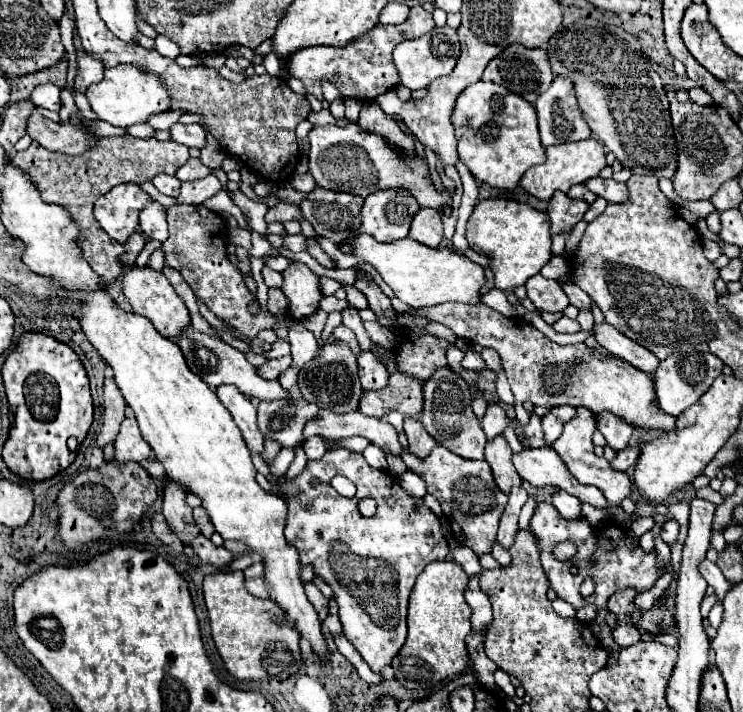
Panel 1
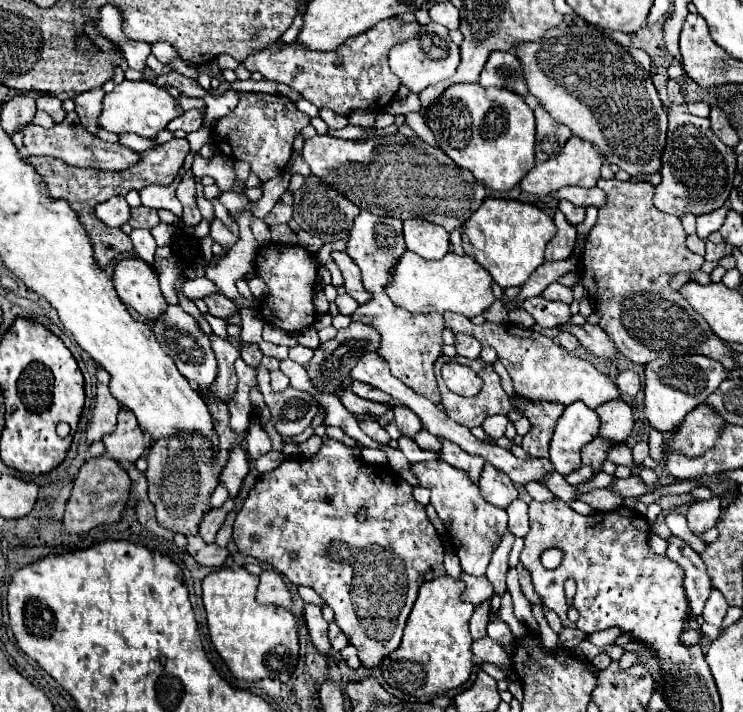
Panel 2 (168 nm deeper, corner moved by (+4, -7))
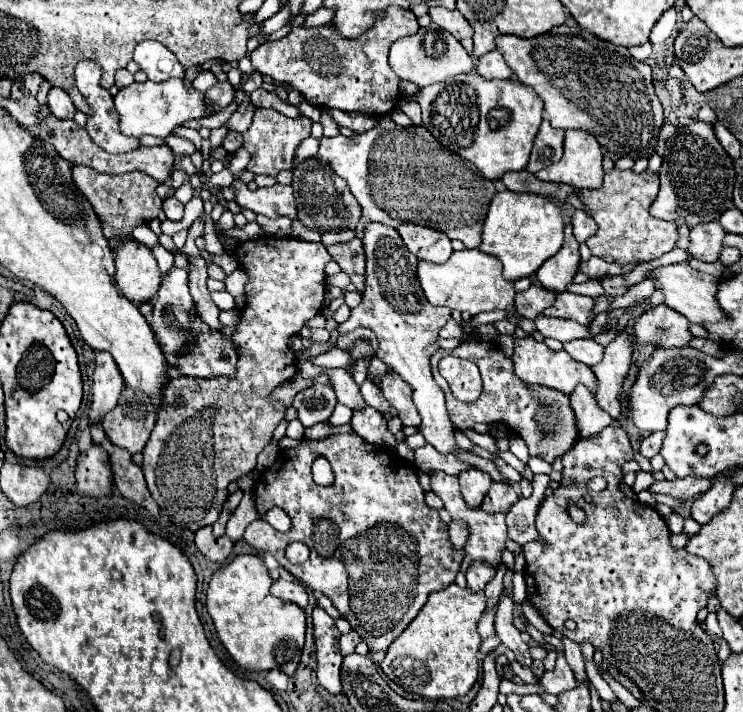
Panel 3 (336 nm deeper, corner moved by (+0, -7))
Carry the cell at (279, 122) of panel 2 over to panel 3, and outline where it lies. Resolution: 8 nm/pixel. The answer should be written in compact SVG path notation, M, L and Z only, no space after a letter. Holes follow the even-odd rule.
M255 108L253 122L247 132L243 132L243 148L251 154L247 170L253 174L267 174L277 176L281 170L293 168L293 154L295 148L303 138L311 134L311 120L301 118L287 118L285 114L273 110L273 108Z

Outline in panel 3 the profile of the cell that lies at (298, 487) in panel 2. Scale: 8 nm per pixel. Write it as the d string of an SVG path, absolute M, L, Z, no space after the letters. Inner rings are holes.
M333 434L319 442L305 440L299 448L279 450L275 464L267 470L267 474L257 478L253 500L259 516L247 526L243 540L259 552L271 552L281 568L291 572L307 588L325 594L339 610L341 618L345 618L367 642L369 652L383 654L425 606L427 596L455 582L461 566L461 552L449 546L447 524L439 520L437 510L425 504L423 494L425 492L411 464L391 456L385 448L373 448L371 444L365 444L365 440L361 440L357 434ZM321 454L329 460L335 474L335 482L331 486L319 486L311 476L311 464ZM273 506L279 506L289 514L293 522L289 532L277 532L265 522L263 516ZM295 540L307 544L311 550L309 560L299 566L285 558L287 544Z

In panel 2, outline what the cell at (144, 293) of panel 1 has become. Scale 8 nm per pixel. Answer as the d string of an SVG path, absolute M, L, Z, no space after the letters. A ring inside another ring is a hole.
M139 256L119 260L113 272L113 282L119 298L147 320L155 320L165 312L167 302L161 296L157 274Z

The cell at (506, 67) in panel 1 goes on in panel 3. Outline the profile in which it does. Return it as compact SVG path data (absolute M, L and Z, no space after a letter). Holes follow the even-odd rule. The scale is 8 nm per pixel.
M491 50L489 54L481 56L481 60L477 60L475 70L485 80L493 80L493 78L513 80L513 76L515 76L515 72L507 66L507 62L503 60L503 56L501 56L499 50Z

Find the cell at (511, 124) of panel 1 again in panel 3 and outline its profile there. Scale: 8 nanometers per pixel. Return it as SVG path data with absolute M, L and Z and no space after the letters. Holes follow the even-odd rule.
M469 72L421 88L417 102L423 110L423 126L445 144L445 148L473 162L485 178L501 180L507 172L527 168L543 120L543 104L525 84L515 80L483 80Z

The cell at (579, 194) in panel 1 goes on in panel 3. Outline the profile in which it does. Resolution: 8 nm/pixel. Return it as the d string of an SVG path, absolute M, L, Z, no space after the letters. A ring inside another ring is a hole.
M575 210L575 214L573 214L573 232L575 232L575 238L579 242L585 242L589 236L593 236L597 232L597 224L583 210Z

